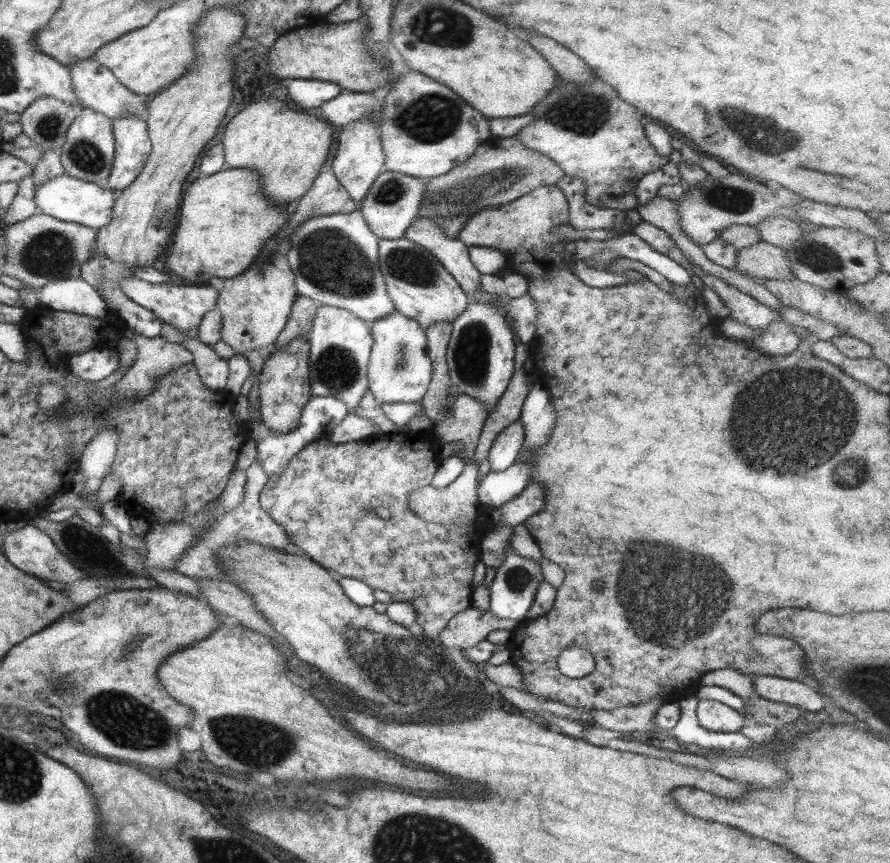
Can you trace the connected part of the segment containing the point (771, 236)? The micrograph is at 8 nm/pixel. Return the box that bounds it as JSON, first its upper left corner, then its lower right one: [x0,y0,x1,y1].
[753,216,804,251]

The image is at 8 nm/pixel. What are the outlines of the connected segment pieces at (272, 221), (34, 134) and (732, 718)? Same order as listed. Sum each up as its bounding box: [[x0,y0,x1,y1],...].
[[159,168,288,286],[18,96,79,152],[696,700,746,732]]

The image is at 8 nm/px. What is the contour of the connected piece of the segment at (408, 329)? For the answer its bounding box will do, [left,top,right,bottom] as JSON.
[367,312,432,404]

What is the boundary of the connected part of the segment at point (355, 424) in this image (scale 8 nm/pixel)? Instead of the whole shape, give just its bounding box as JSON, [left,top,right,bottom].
[325,415,378,444]

